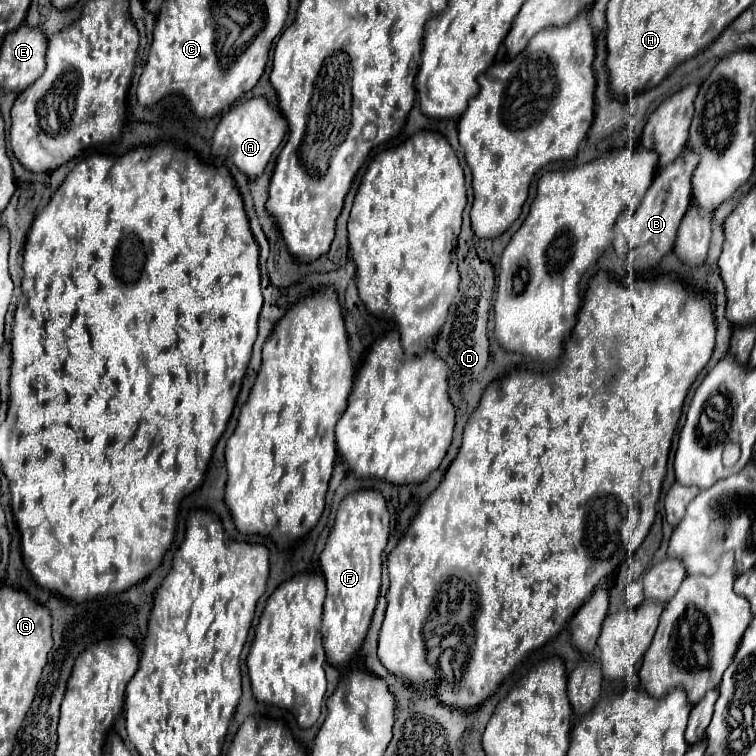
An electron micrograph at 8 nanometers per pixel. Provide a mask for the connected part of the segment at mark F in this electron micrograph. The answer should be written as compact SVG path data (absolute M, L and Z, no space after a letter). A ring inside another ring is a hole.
M359 490L339 506L335 526L321 554L321 570L327 584L323 608L323 648L331 666L343 668L363 646L381 586L381 554L389 536L389 512L377 490Z

